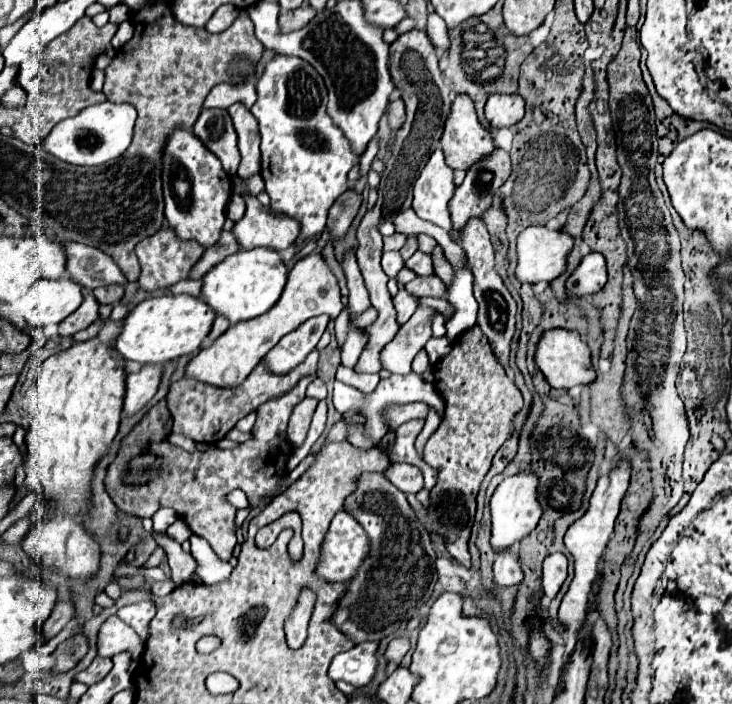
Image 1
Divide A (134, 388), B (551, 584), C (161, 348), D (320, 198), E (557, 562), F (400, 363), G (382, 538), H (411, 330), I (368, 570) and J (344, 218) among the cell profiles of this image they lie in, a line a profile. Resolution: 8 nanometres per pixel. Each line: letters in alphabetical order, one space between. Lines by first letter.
A
B E
C
D
F H
G I
J

